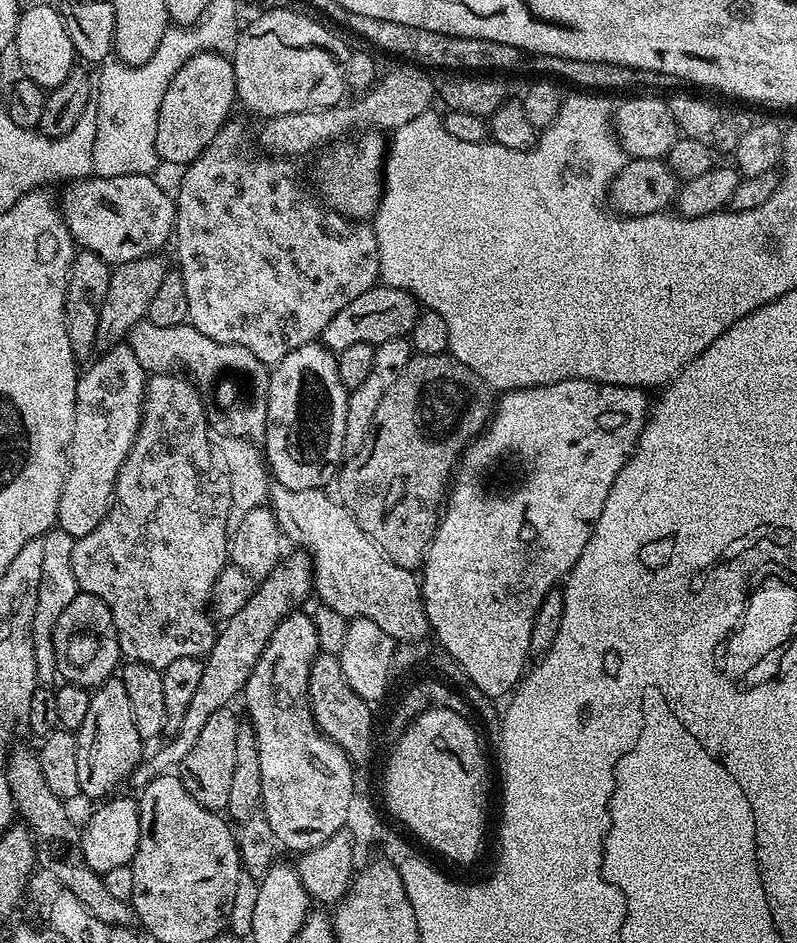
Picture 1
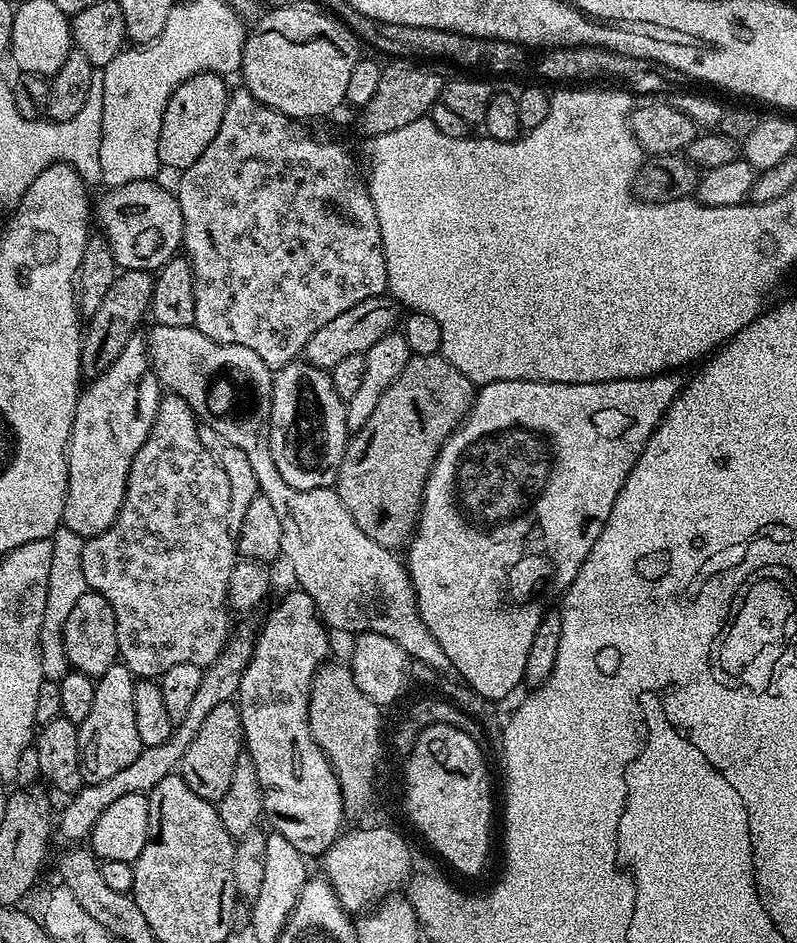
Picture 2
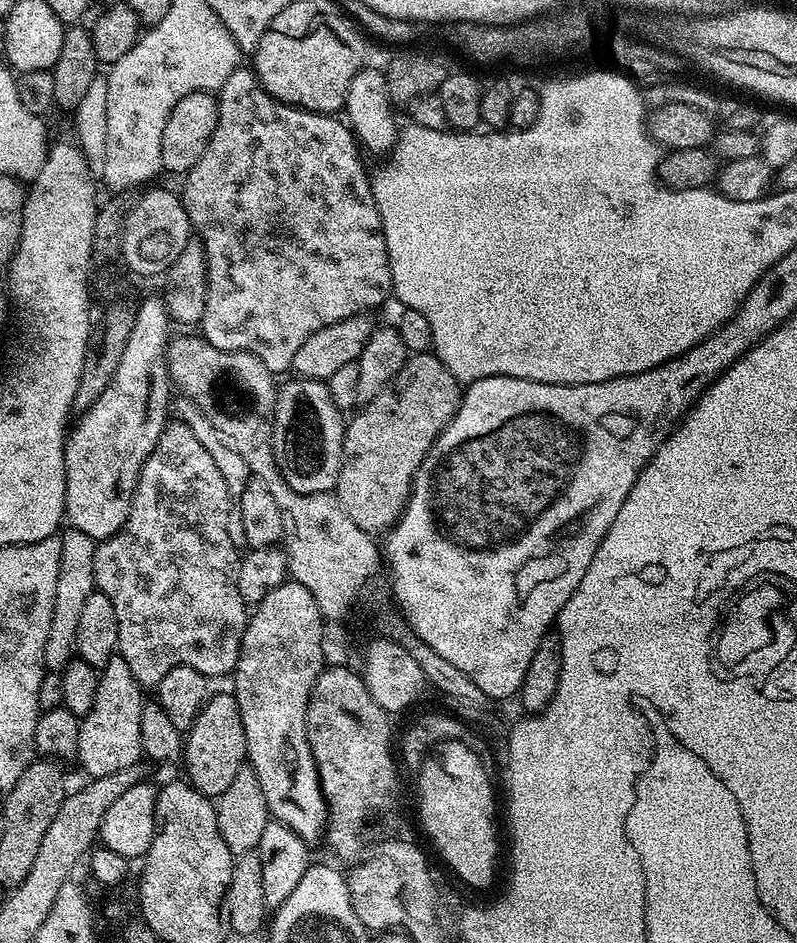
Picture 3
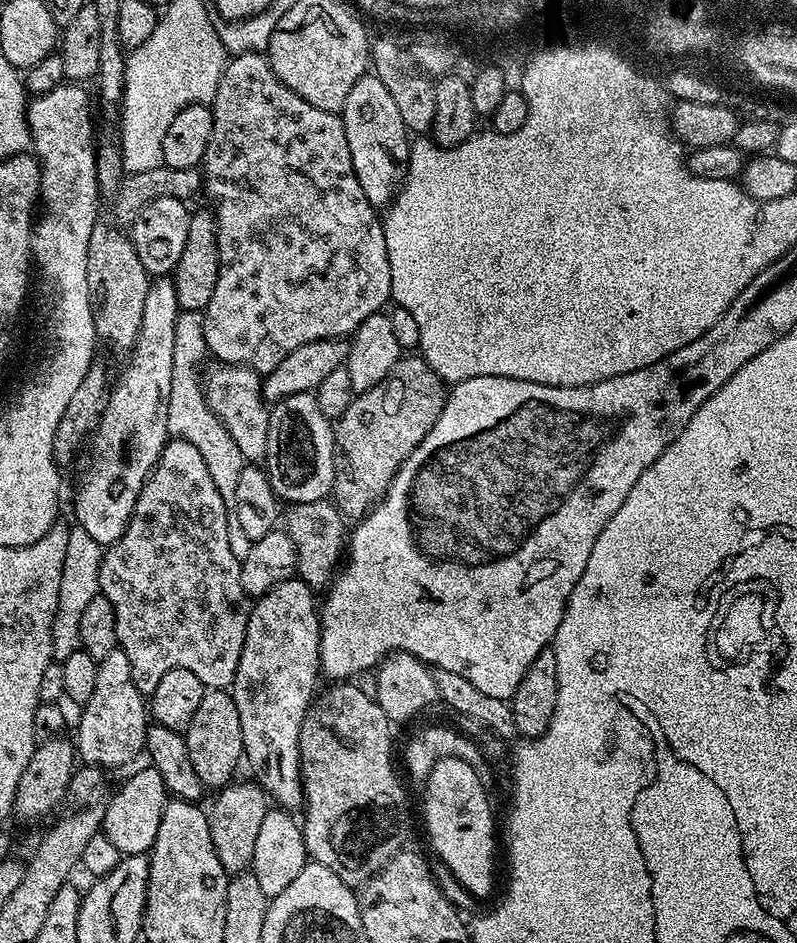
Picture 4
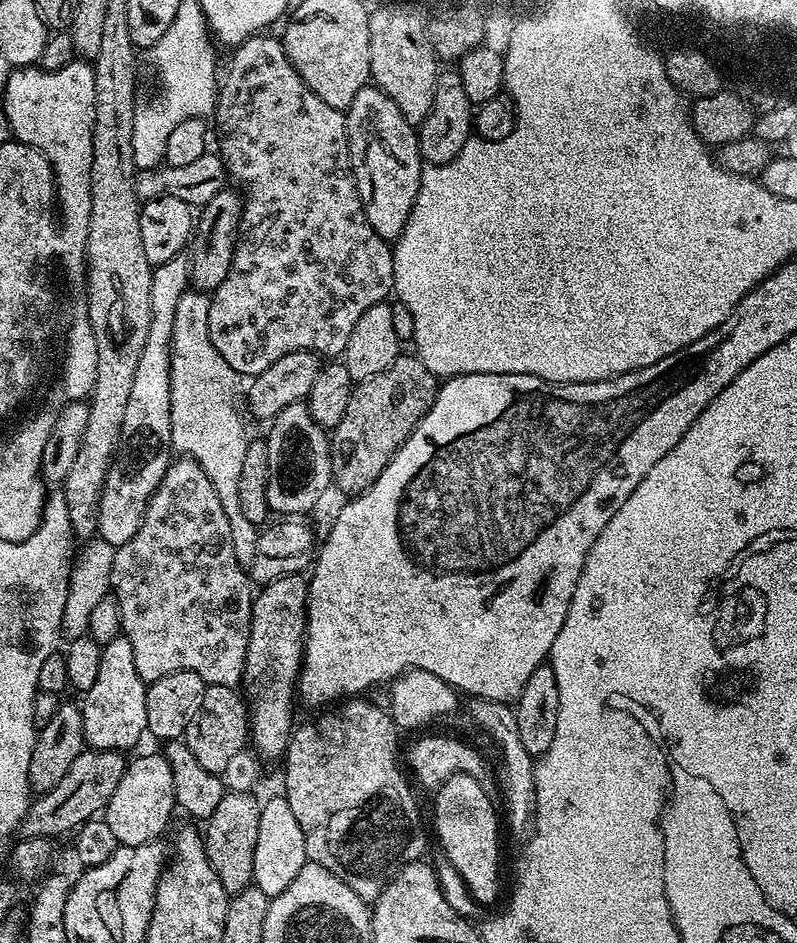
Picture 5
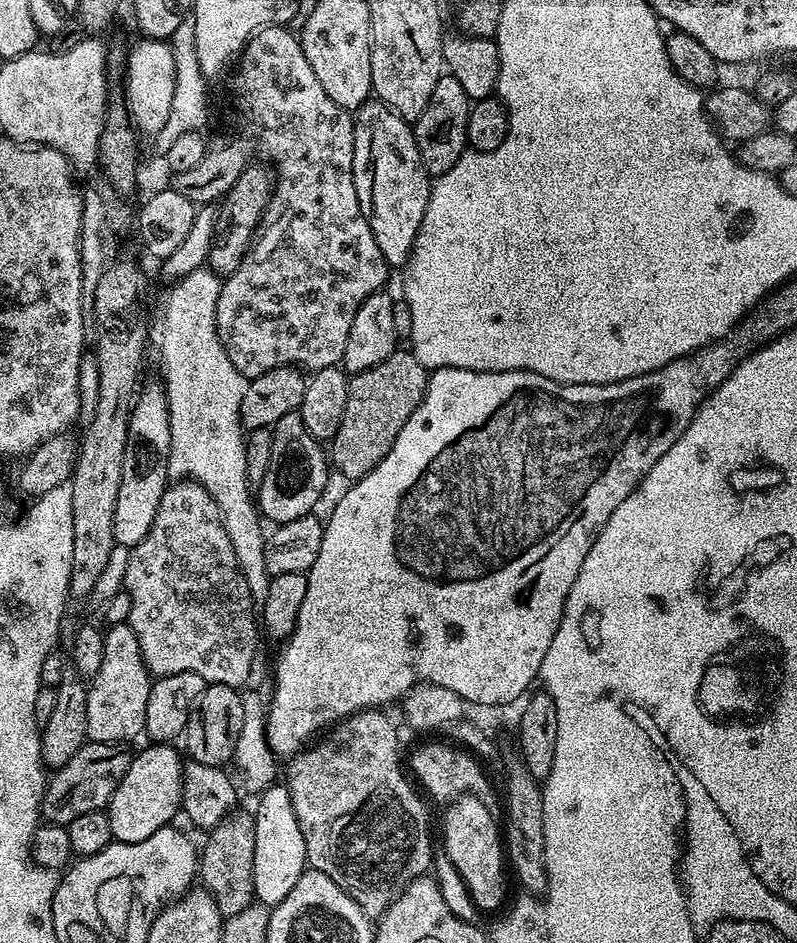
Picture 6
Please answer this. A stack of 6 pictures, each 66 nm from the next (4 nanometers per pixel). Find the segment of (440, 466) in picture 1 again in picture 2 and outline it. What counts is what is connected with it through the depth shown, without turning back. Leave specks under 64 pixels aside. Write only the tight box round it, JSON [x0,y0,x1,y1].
[335,354,474,550]

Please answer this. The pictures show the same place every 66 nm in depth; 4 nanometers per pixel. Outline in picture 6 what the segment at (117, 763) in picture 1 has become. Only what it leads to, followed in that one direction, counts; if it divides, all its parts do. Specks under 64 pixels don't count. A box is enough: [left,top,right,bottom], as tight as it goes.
[86,622,153,745]

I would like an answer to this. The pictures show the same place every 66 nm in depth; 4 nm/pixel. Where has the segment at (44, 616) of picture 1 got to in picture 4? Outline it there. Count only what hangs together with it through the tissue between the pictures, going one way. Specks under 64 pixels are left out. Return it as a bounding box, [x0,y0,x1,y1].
[51,526,103,662]

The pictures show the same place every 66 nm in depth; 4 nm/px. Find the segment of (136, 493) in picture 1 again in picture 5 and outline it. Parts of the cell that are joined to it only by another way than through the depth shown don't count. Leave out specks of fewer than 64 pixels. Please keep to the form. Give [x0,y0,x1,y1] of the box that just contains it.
[109,456,254,688]

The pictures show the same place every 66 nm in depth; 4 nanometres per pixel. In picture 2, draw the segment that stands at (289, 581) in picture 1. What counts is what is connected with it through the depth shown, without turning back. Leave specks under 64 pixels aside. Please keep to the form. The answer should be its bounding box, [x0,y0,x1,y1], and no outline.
[58,624,257,841]

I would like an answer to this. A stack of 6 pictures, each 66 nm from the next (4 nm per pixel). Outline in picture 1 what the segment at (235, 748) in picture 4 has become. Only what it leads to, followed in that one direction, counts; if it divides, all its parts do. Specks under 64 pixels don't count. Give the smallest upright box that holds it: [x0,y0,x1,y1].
[178,707,242,812]

